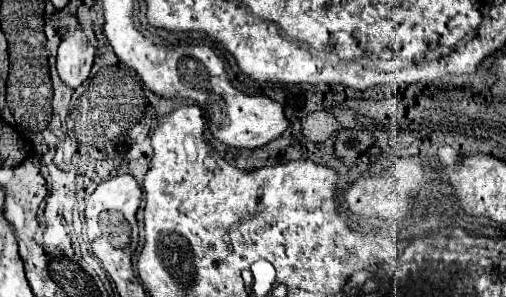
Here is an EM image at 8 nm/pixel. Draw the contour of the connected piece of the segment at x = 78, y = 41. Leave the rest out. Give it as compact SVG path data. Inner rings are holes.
M81 29L65 37L57 51L57 73L61 81L73 89L79 87L89 77L93 57L95 57L95 47L89 45Z

